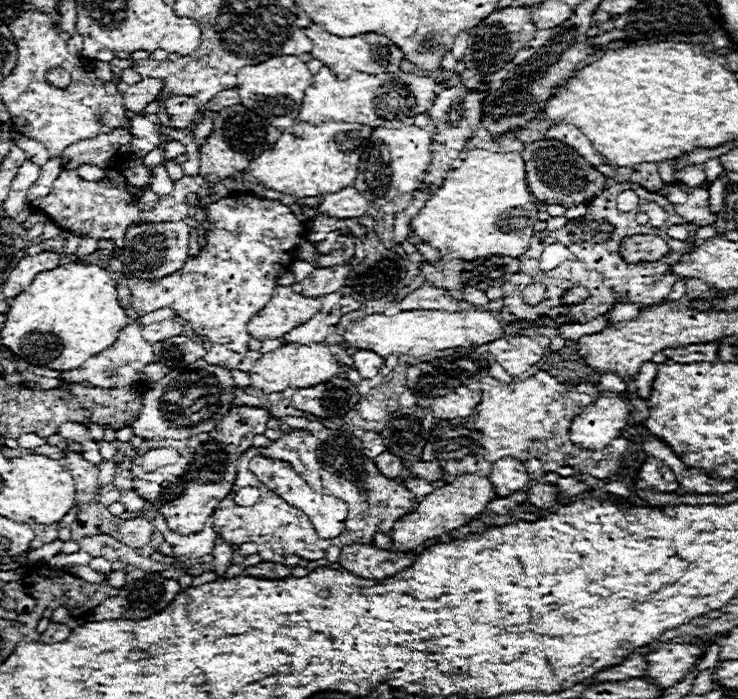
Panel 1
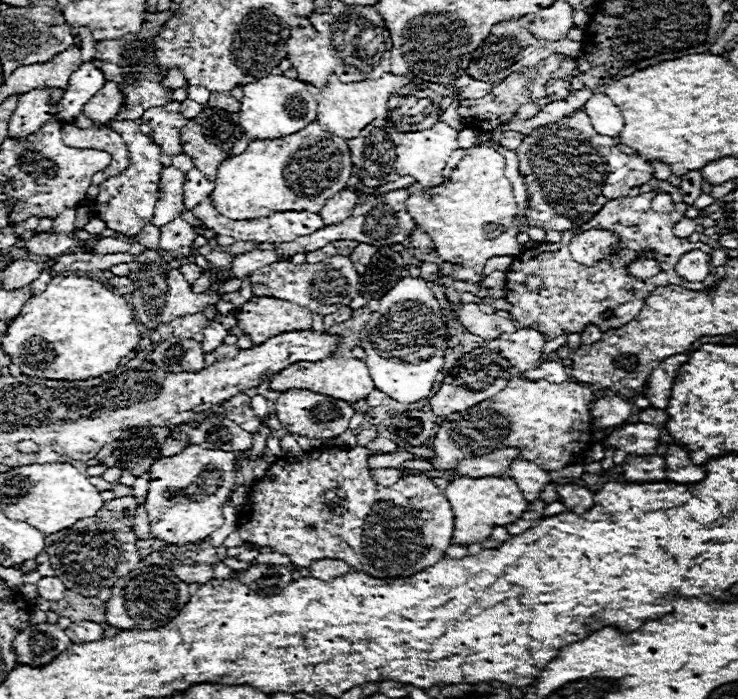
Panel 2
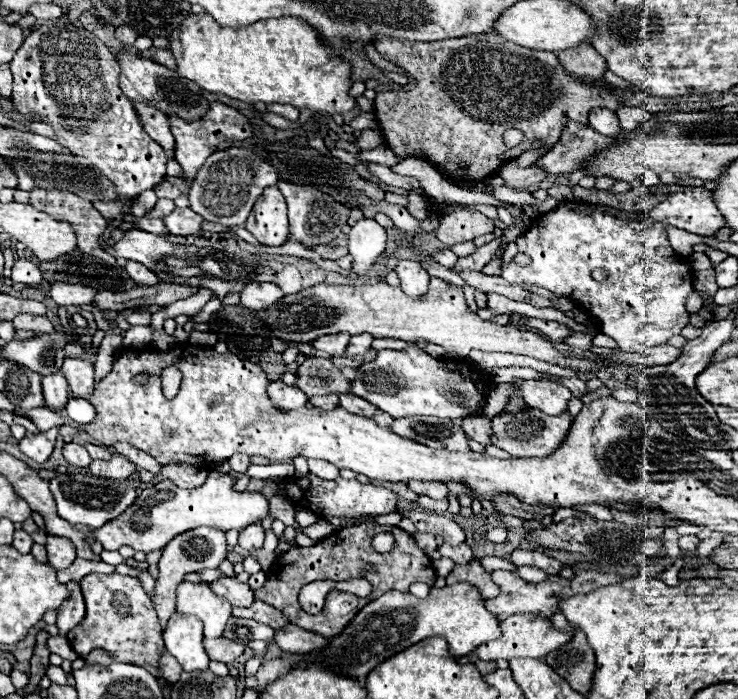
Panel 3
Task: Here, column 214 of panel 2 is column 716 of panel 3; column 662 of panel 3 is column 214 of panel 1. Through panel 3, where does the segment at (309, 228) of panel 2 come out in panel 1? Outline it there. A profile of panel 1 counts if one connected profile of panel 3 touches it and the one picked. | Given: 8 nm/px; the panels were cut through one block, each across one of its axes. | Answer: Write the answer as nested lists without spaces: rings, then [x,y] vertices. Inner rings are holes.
[[[236,194],[236,196],[224,196],[212,204],[206,206],[206,220],[210,220],[212,228],[206,234],[206,246],[200,250],[198,256],[190,256],[182,270],[176,274],[170,274],[168,278],[160,278],[160,282],[148,286],[148,282],[140,282],[138,278],[128,280],[130,298],[134,310],[144,316],[148,312],[160,310],[160,308],[174,308],[180,318],[188,322],[188,326],[198,334],[206,336],[212,344],[228,344],[230,350],[236,350],[238,354],[244,354],[248,350],[250,334],[246,332],[248,320],[262,310],[276,288],[276,278],[280,272],[284,272],[292,262],[294,254],[292,250],[296,244],[300,244],[302,238],[306,238],[306,224],[296,220],[292,210],[278,202],[278,200],[266,200],[266,198],[254,198],[250,194]]]

